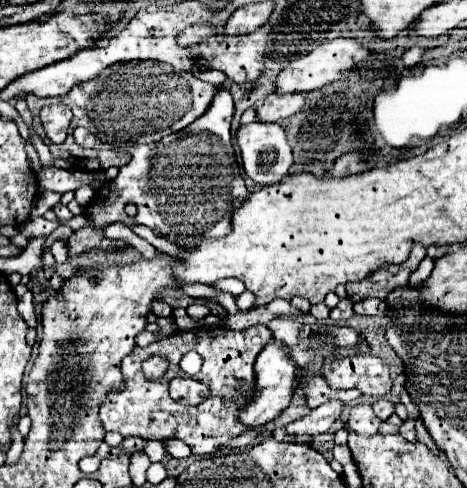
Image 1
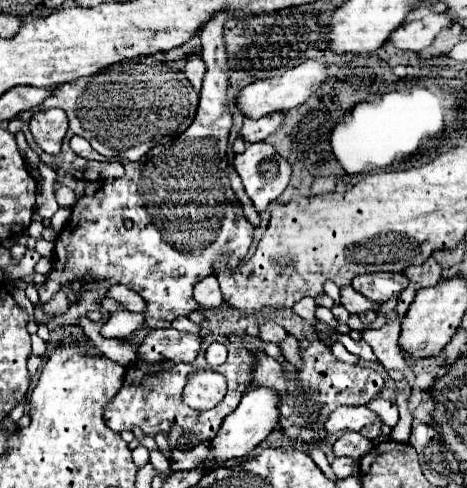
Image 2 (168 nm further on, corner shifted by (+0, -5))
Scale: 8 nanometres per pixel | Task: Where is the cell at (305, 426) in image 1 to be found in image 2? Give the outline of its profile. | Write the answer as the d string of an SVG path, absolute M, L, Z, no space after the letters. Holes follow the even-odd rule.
M341 407L331 413L325 429L329 433L337 431L361 431L365 425L377 423L379 415L373 413L369 407Z

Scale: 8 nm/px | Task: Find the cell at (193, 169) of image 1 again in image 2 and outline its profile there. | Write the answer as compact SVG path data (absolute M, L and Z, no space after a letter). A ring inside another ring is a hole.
M227 11L215 15L215 19L211 19L211 21L207 23L207 27L203 27L203 31L199 33L201 43L203 43L201 59L205 61L207 71L205 71L205 77L203 77L203 89L201 89L201 93L199 93L197 115L195 115L193 123L189 125L189 129L187 129L185 133L177 135L171 143L153 147L149 153L145 153L145 155L143 155L139 161L135 161L135 163L123 159L121 163L123 163L123 167L125 167L125 177L115 179L113 183L105 183L95 195L89 195L89 197L83 195L83 197L77 199L77 203L73 205L71 217L69 217L69 221L65 223L63 231L59 233L59 237L57 237L57 241L55 241L53 259L51 259L53 269L49 271L49 275L45 275L45 283L37 287L37 289L39 289L39 303L35 305L33 315L33 319L35 319L37 325L47 325L49 329L57 329L57 327L65 327L67 325L78 326L81 317L87 317L89 312L96 311L97 305L101 304L102 298L107 296L107 291L111 287L110 282L105 282L105 280L87 283L85 291L79 296L79 301L69 307L65 314L63 314L63 317L53 317L53 319L51 319L51 317L47 317L47 315L43 313L43 303L47 303L47 299L49 299L63 283L69 283L75 275L87 275L87 273L91 273L91 275L97 275L97 277L107 279L107 281L111 281L111 283L121 283L121 285L133 289L135 293L139 293L139 295L143 297L143 301L145 301L145 309L143 309L145 325L143 325L143 327L149 327L149 329L171 327L171 323L173 323L175 317L187 317L191 311L199 309L197 301L193 299L193 285L195 285L197 281L201 281L203 277L215 273L213 263L215 263L219 257L227 255L227 257L229 257L229 259L227 259L227 269L235 269L235 267L245 259L245 255L249 253L249 247L251 247L251 243L253 243L253 231L255 231L255 229L253 229L253 225L245 219L243 209L241 209L241 205L239 205L237 199L235 199L235 193L233 193L233 189L231 189L231 185L229 185L229 175L227 175L227 167L229 167L229 163L227 163L227 137L229 137L229 129L231 129L231 113L229 113L229 109L227 109L227 53L225 53L225 47L223 47L223 23L225 23L229 17L231 17L231 13L227 15Z

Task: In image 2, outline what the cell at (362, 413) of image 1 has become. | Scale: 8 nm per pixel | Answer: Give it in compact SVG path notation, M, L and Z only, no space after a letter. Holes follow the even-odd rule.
M345 431L335 443L333 443L333 453L335 457L351 457L351 459L361 459L367 455L367 451L373 449L373 441L365 439L361 433L355 431Z

